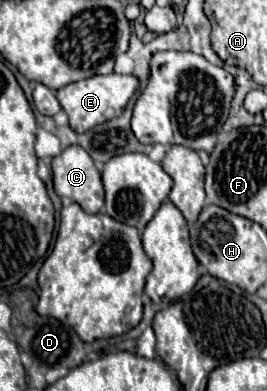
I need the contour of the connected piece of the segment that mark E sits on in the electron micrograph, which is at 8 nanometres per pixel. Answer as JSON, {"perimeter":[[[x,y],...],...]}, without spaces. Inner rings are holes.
{"perimeter":[[[111,72],[107,76],[91,76],[81,82],[67,84],[65,88],[59,90],[59,104],[69,116],[69,124],[75,132],[87,132],[97,124],[109,122],[125,110],[129,98],[135,94],[139,86],[139,78],[135,74],[117,74]]]}

